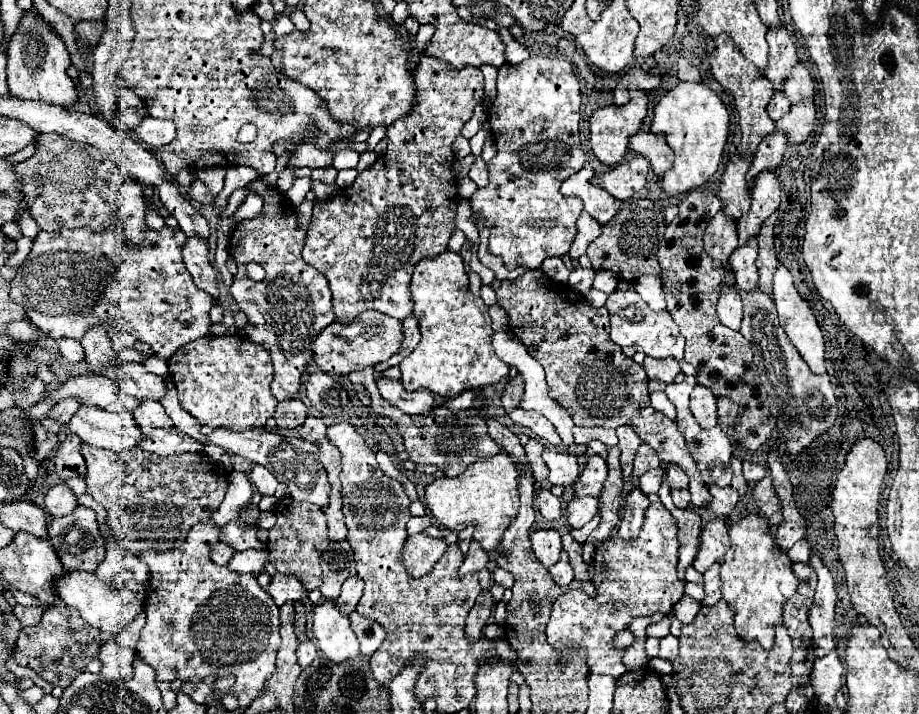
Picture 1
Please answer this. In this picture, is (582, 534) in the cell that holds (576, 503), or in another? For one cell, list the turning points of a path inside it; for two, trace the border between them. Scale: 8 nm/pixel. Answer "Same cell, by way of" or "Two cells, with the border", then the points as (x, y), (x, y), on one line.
Two cells, with the border (572, 529), (582, 528), (583, 526), (585, 526), (585, 524), (587, 524), (587, 522), (590, 522), (598, 513)

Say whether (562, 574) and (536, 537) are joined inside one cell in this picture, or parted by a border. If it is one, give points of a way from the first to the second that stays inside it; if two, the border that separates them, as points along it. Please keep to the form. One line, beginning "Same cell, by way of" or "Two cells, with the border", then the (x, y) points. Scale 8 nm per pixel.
Two cells, with the border (548, 569), (550, 567), (553, 567), (553, 564), (556, 564), (559, 561), (562, 549)

